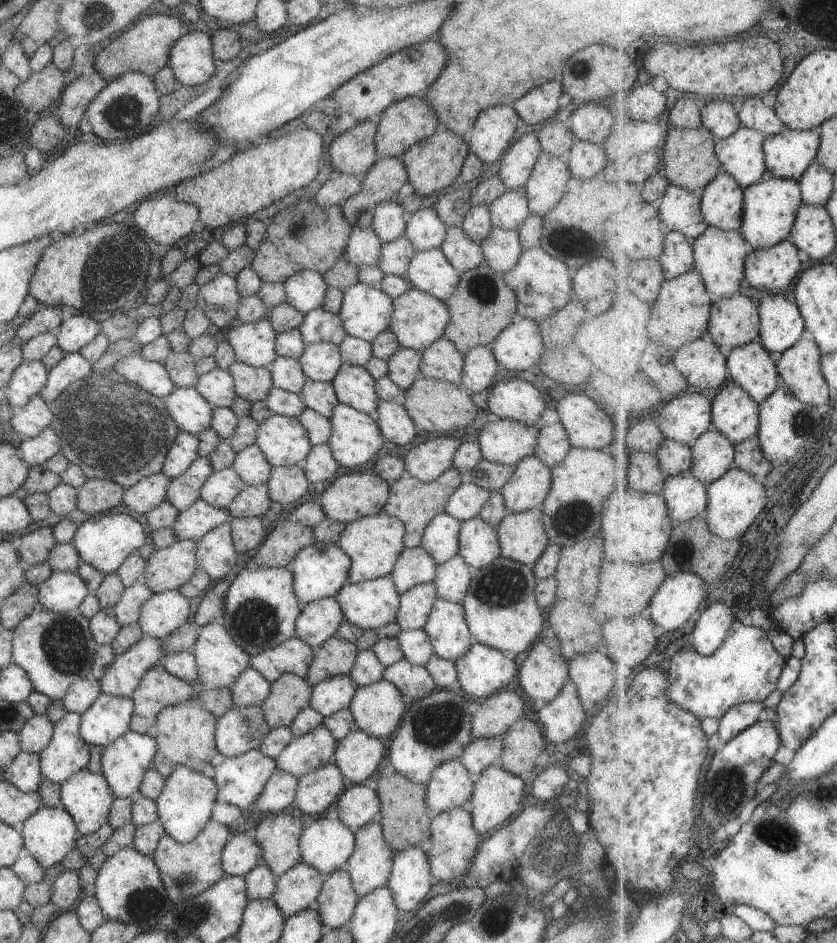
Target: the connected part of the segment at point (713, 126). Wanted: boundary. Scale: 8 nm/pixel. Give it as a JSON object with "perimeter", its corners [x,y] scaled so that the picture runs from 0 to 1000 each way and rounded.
{"perimeter":[[[866,105],[848,106],[838,113],[839,131],[858,147],[865,147],[886,135],[876,110]]]}

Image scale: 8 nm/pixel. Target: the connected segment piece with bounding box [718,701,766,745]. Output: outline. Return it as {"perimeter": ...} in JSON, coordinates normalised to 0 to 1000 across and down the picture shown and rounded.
{"perimeter":[[[907,743],[888,745],[872,751],[859,766],[858,777],[864,790],[892,771],[913,761],[914,747]]]}

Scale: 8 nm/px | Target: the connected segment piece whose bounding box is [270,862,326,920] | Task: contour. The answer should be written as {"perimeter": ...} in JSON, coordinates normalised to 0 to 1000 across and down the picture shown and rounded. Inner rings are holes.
{"perimeter":[[[355,914],[330,933],[323,953],[336,966],[339,976],[349,969],[375,960],[388,928],[373,918]]]}

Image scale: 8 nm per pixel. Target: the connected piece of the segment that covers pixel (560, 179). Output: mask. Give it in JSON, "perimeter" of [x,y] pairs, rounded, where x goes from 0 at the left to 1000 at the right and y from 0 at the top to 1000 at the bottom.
{"perimeter":[[[648,161],[625,197],[633,227],[646,229],[661,221],[668,214],[681,188],[676,171]]]}

